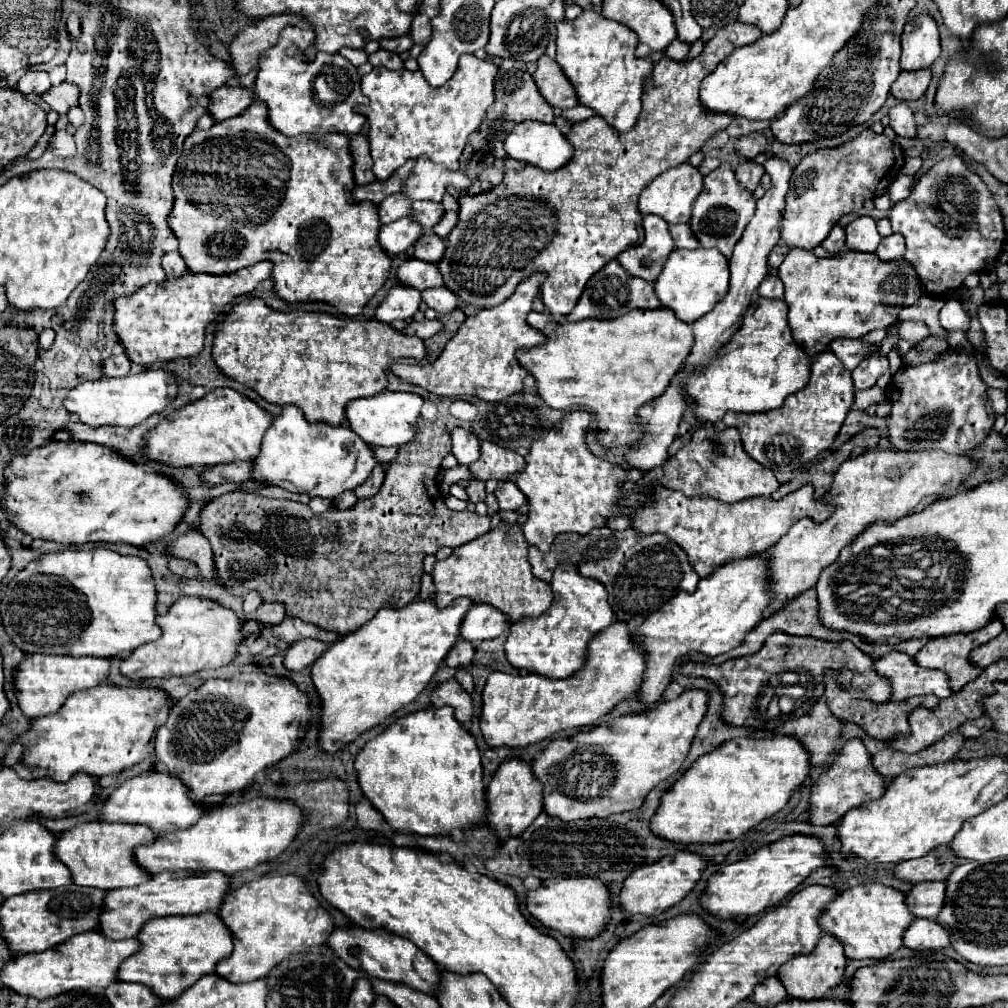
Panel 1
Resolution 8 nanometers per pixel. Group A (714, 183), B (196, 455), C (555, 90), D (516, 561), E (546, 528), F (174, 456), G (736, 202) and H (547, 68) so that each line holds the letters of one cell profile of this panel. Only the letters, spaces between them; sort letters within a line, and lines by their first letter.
A G
B F
C H
D
E

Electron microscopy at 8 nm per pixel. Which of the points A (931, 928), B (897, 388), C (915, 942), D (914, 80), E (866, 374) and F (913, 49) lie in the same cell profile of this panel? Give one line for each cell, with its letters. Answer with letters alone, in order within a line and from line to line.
A C
B
D
E
F

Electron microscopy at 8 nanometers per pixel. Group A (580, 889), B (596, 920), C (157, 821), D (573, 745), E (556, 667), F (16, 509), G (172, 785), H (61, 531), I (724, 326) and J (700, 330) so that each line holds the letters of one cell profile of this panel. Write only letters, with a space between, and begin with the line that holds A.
A B
C G
D
E
F H
I J

